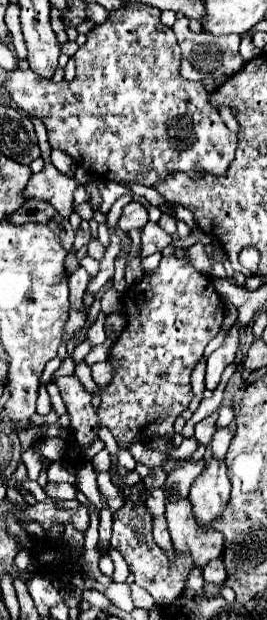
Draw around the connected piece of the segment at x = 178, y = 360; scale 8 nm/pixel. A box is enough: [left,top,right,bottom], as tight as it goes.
[54,255,224,455]

